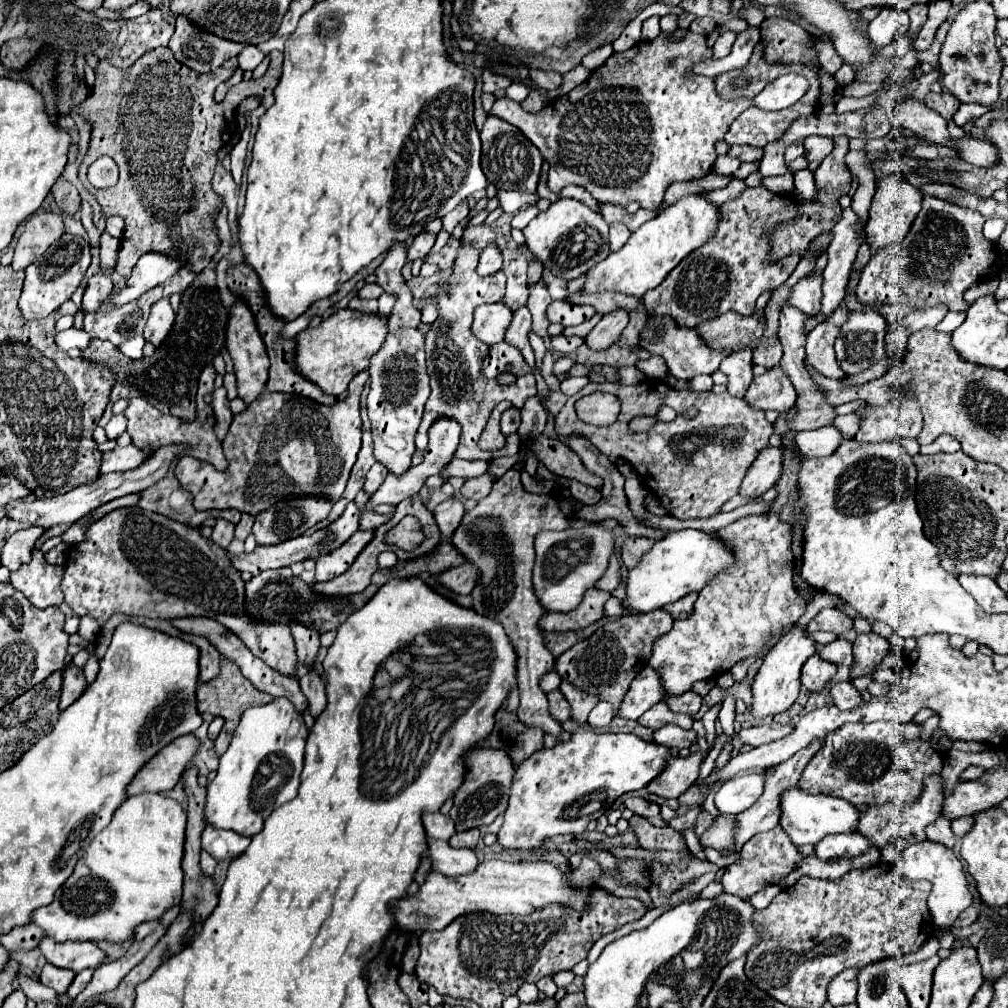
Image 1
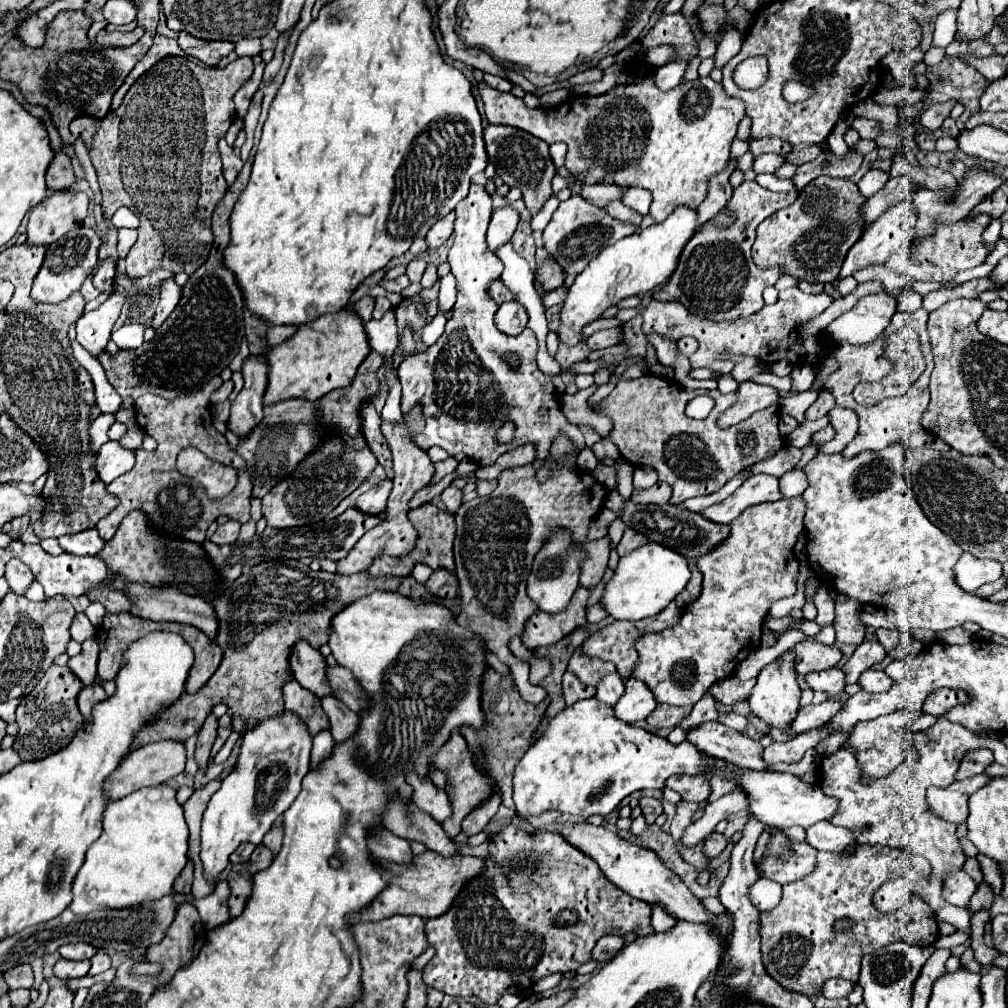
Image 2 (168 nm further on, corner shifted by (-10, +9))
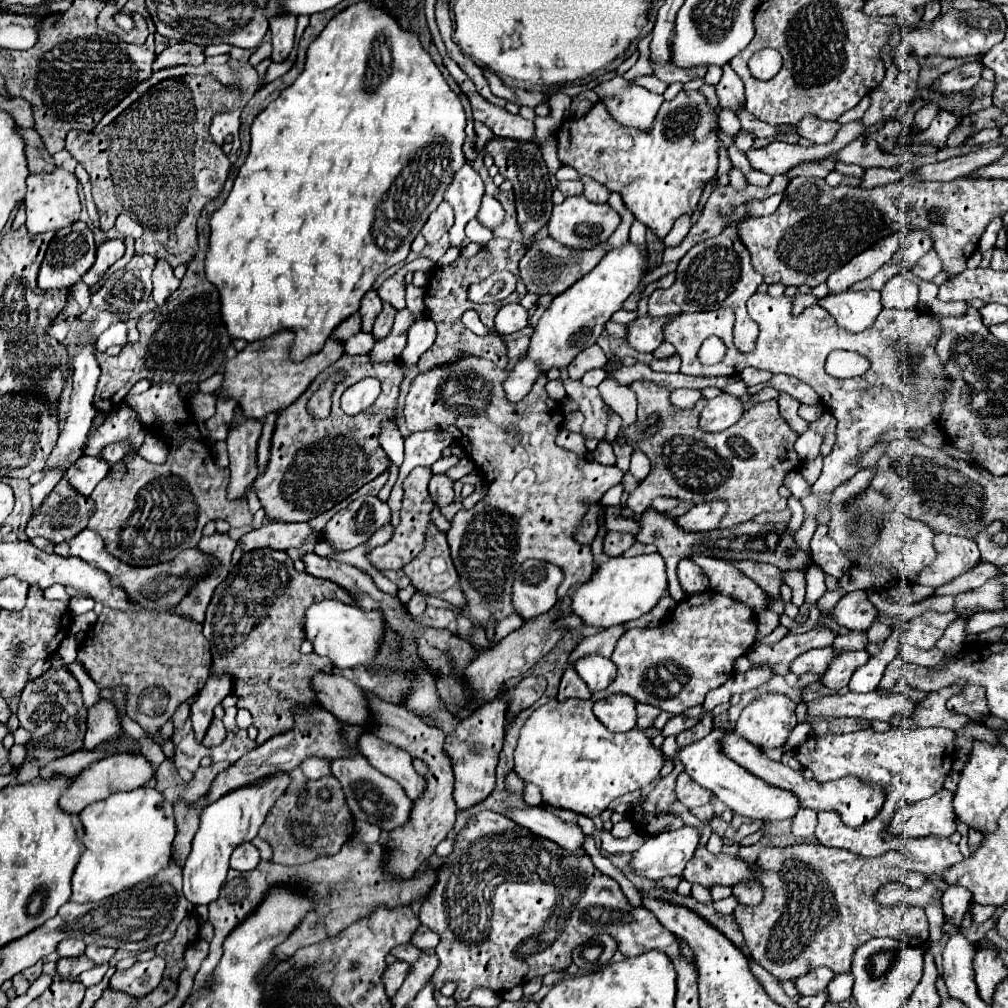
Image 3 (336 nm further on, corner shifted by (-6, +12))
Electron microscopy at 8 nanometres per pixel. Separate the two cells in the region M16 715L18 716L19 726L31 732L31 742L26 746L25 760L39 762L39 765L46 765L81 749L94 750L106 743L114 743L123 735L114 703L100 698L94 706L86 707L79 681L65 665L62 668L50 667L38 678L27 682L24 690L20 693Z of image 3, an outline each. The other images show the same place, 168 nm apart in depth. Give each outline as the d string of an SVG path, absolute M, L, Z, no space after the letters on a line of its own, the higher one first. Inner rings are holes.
M65 665L62 668L50 667L38 678L27 682L20 693L16 715L19 726L31 732L25 760L46 765L84 749L88 707L84 704L79 681Z
M103 698L98 699L94 706L88 707L84 749L94 750L106 743L114 743L123 735L117 715L118 713L114 703L104 700Z

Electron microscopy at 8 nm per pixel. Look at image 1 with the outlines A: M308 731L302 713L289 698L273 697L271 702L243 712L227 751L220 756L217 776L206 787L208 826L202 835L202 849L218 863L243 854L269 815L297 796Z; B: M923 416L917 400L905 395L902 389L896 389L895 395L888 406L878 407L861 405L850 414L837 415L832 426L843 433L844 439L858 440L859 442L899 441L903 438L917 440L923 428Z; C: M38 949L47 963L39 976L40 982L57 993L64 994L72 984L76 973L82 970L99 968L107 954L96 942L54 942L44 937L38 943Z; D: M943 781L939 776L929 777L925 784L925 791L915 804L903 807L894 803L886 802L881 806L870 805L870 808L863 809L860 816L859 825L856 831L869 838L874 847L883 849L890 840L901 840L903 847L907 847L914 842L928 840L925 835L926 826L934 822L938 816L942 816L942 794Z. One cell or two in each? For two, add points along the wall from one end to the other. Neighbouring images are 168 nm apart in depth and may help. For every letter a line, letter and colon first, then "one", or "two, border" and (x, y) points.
A: two, border (208, 825), (232, 829), (242, 835), (251, 837)
B: two, border (855, 412), (861, 417), (861, 420), (854, 437)
C: two, border (47, 963), (57, 967), (73, 969), (76, 972)
D: one

